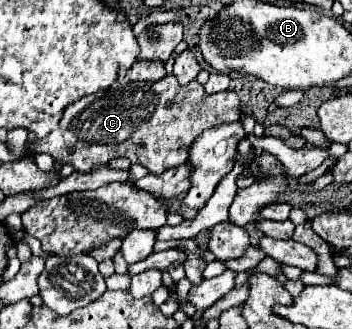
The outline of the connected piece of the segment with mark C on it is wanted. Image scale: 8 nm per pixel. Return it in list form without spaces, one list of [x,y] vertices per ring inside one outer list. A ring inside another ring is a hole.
[[[173,74],[159,82],[131,82],[125,86],[115,82],[109,90],[73,102],[65,110],[57,130],[35,144],[27,142],[25,150],[31,154],[51,154],[61,164],[73,164],[79,172],[127,156],[133,164],[141,164],[153,174],[163,174],[167,168],[187,160],[189,146],[201,132],[239,118],[241,110],[235,92],[225,90],[209,96],[197,80],[185,88],[177,84]]]

